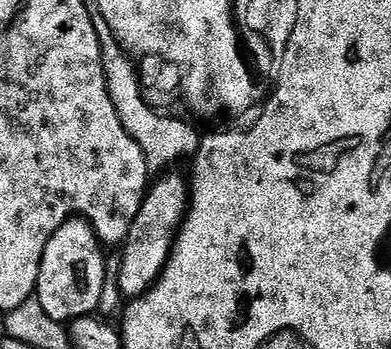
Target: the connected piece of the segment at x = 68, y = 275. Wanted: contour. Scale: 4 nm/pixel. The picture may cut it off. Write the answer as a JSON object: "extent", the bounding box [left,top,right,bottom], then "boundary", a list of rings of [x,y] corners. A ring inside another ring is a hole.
{"extent":[36,217,106,325],"boundary":[[[81,217],[67,219],[48,241],[40,261],[36,297],[52,321],[68,325],[74,319],[94,315],[106,291],[106,255],[98,234]]]}

